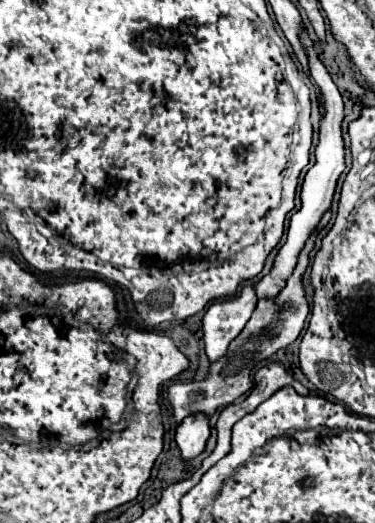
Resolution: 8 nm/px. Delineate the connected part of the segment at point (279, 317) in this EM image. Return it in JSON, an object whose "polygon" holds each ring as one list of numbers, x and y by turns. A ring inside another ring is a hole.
{"polygon":[[327,210,323,214,321,222,317,224,317,230,309,236,309,242,305,242,305,248,297,256,295,270,289,276,289,282,285,282,285,290,281,290,281,294,277,294,277,298,273,298,273,302,259,302,257,304,257,308,255,308,251,320,247,322,245,330,241,330,241,334,229,344,227,354,221,356,221,360,217,360,215,364,211,364,209,376,203,382,189,382,189,384,179,382,179,384,173,384,169,388,169,402,173,406,173,414,175,414,177,422,181,422,185,416,197,414,197,412,205,412,211,416,219,406,227,406,227,404,235,402,241,394,245,394,253,386,251,372,255,368,259,368,277,350,295,342,295,338,303,330,305,318,309,314,309,300,307,300,301,278,309,266,309,254,315,246,315,236,329,222,329,218,331,218,331,210]]}

